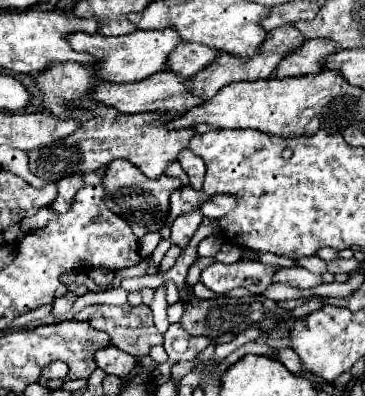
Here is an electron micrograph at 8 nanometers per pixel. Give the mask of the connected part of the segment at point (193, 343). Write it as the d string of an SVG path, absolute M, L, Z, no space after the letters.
M172 324L168 328L168 332L164 334L164 348L168 352L168 360L163 364L159 364L157 373L160 373L163 378L169 378L170 368L177 362L184 360L194 360L212 340L208 338L194 338L190 336L182 324Z

